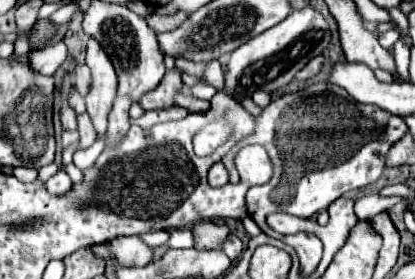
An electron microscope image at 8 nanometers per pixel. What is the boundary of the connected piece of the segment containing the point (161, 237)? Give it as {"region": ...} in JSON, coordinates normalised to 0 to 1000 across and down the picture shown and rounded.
{"region":[[[371,828],[359,835],[347,835],[333,842],[345,864],[349,864],[359,882],[369,885],[369,935],[388,928],[388,885],[400,885],[400,871],[407,857],[407,835],[402,828]]]}

